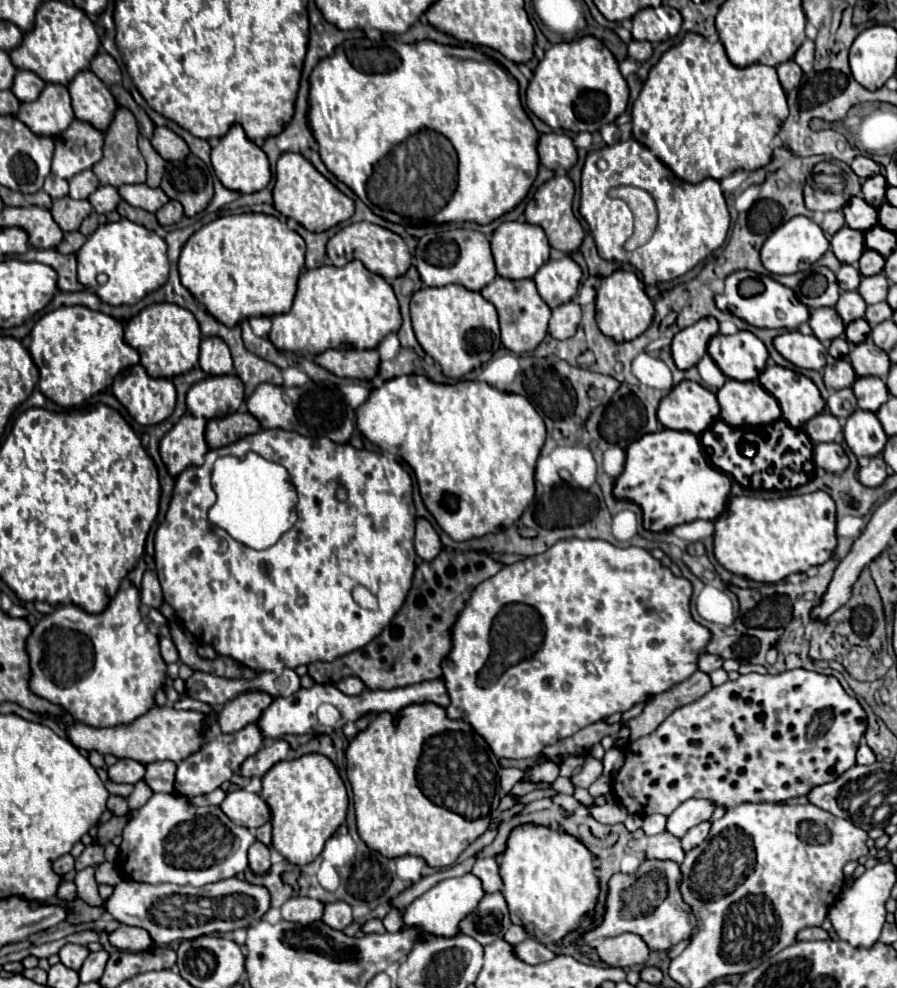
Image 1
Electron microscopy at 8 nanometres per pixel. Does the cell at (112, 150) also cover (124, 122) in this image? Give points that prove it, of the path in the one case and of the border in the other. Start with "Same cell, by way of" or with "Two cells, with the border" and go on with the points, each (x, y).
Same cell, by way of (116, 134)

